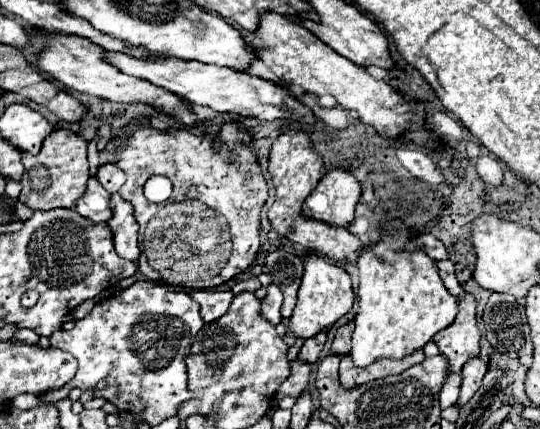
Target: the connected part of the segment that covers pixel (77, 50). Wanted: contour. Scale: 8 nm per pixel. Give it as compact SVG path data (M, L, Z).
M47 34L47 38L49 38L49 48L43 54L39 54L39 70L49 74L51 78L59 80L61 84L65 84L77 92L85 92L85 94L113 100L113 102L123 102L123 104L139 104L141 102L141 104L153 106L155 110L167 114L167 116L181 120L185 126L197 126L203 132L207 130L203 126L203 120L193 112L191 104L187 104L177 94L173 94L165 88L159 88L143 78L123 74L119 68L115 68L113 64L103 60L105 50L99 48L97 44L87 42L85 38L71 38L71 36L63 36L63 34Z

